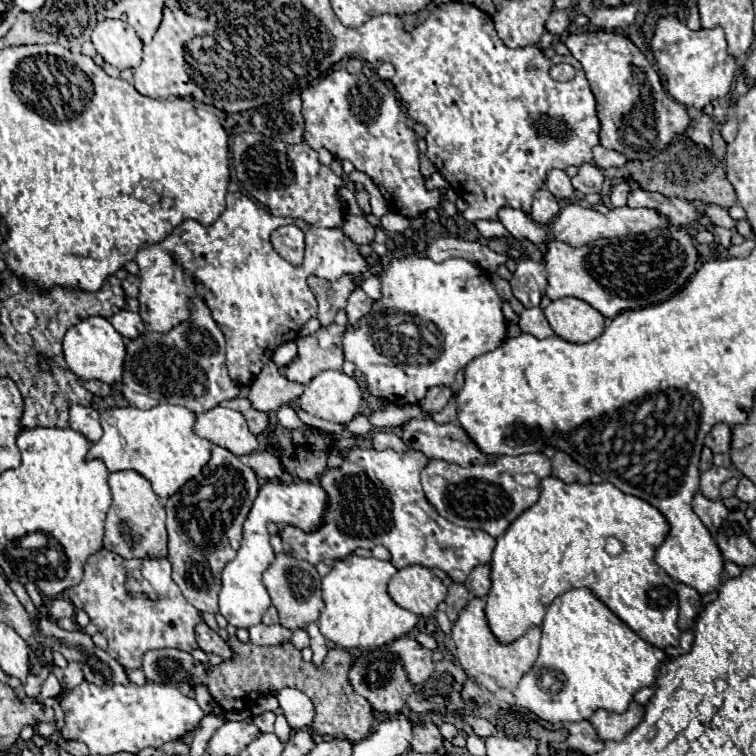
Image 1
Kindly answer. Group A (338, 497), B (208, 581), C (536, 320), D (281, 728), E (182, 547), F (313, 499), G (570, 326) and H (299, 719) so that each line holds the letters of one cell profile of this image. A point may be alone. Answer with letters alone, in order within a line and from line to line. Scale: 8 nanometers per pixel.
A
B E
C
D
F
G
H

